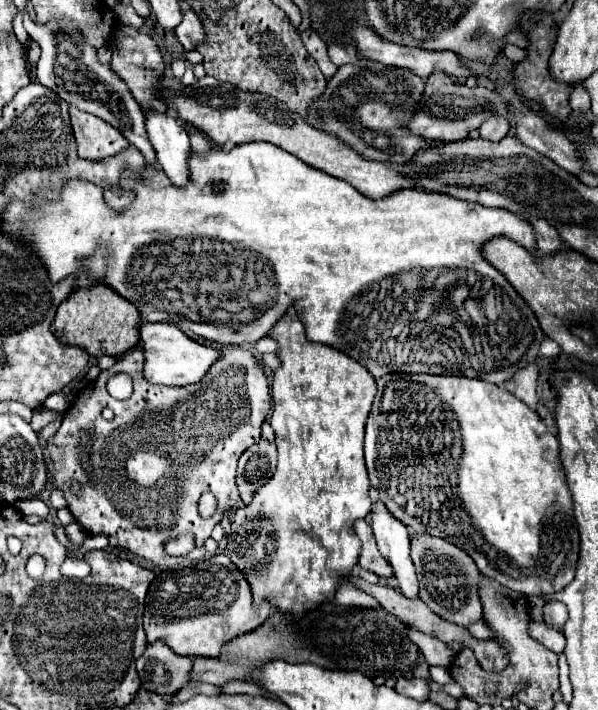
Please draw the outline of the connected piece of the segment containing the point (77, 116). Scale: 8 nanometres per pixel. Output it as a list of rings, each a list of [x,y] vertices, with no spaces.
[[[69,108],[69,114],[71,114],[71,126],[81,158],[105,160],[129,146],[125,136],[121,136],[117,128],[103,122],[101,118],[81,112],[77,108]]]

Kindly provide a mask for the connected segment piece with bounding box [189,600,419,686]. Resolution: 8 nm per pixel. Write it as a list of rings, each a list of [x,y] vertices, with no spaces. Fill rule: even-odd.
[[[331,600],[323,602],[319,608],[311,608],[303,616],[293,616],[293,614],[283,614],[275,610],[273,616],[261,624],[261,628],[247,632],[245,636],[237,636],[237,640],[229,640],[225,648],[221,648],[221,656],[217,658],[193,658],[193,668],[189,672],[191,682],[209,682],[215,686],[221,686],[229,680],[247,680],[249,668],[259,666],[261,662],[267,660],[285,660],[289,664],[301,664],[301,662],[311,662],[311,664],[321,664],[323,668],[337,668],[337,670],[359,670],[365,676],[375,678],[377,668],[409,668],[409,662],[415,662],[419,656],[417,646],[407,638],[407,626],[391,616],[385,610],[363,610],[363,608],[345,608],[345,606],[335,606]]]

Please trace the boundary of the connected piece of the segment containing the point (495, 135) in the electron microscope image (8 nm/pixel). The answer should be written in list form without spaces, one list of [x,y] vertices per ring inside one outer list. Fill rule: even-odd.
[[[501,114],[489,116],[489,120],[485,120],[485,124],[481,124],[479,132],[481,132],[481,138],[499,142],[509,132],[509,122]]]

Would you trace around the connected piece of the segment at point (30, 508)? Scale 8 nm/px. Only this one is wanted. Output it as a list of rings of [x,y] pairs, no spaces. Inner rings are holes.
[[[31,498],[31,500],[17,500],[17,508],[21,510],[21,514],[37,514],[41,518],[47,518],[47,504],[39,498]]]

